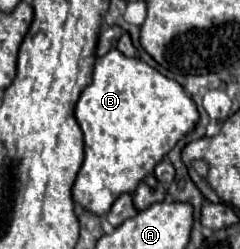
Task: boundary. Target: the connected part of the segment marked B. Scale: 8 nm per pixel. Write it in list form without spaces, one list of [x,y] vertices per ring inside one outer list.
[[[112,48],[106,56],[96,60],[94,80],[82,92],[76,104],[76,120],[84,132],[86,156],[72,188],[74,200],[84,210],[90,210],[94,214],[106,214],[120,194],[132,194],[136,186],[148,174],[152,174],[156,164],[176,146],[176,142],[196,128],[198,118],[200,116],[194,100],[184,92],[184,88],[178,82],[162,76],[156,68],[148,66],[140,58],[128,58],[116,48]]]

